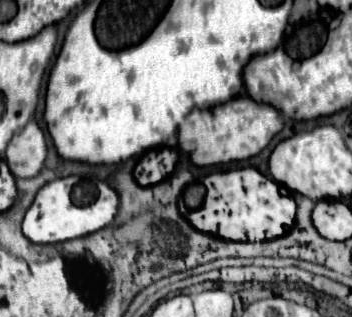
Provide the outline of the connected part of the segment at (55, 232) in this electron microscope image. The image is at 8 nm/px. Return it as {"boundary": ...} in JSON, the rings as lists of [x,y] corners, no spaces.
{"boundary":[[[67,176],[47,182],[35,196],[23,220],[23,234],[35,244],[55,244],[87,236],[105,228],[117,214],[119,194],[103,180],[89,176]]]}

